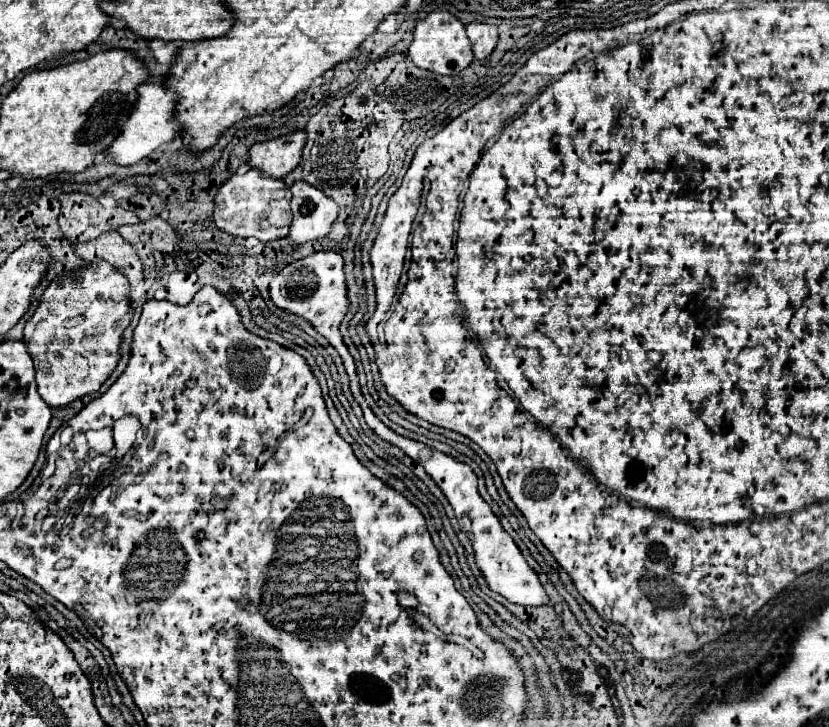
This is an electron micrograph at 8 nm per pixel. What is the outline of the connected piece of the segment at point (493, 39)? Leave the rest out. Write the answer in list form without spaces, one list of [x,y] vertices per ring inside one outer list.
[[[469,23],[467,37],[473,45],[475,59],[487,59],[497,43],[497,27],[487,23]]]

